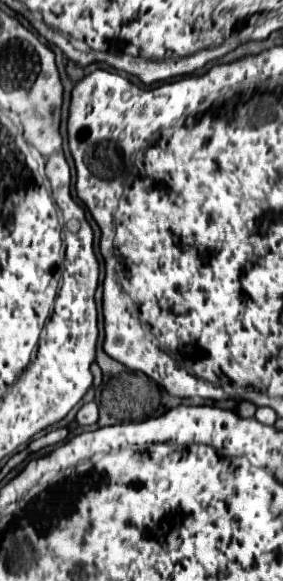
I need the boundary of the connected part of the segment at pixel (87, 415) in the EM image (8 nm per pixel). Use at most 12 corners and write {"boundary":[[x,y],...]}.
{"boundary":[[94,401],[82,405],[76,415],[80,425],[98,421],[98,405]]}

